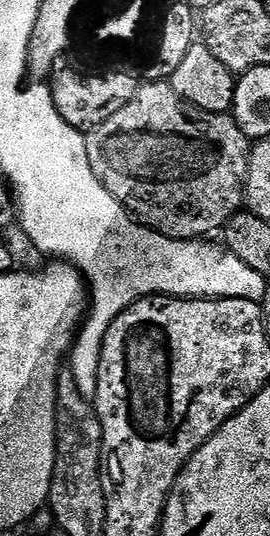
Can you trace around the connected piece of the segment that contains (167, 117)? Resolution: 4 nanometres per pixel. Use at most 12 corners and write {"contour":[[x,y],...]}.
{"contour":[[144,83],[95,154],[170,240],[244,207],[233,115]]}

